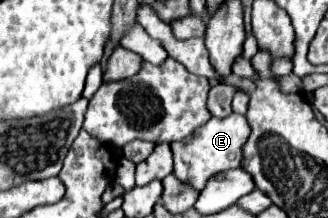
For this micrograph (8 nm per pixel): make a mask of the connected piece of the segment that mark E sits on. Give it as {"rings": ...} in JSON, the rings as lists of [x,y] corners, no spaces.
{"rings":[[[230,114],[228,118],[210,118],[202,128],[198,128],[198,132],[186,140],[186,142],[176,142],[170,144],[172,156],[174,156],[174,170],[172,174],[184,182],[190,184],[192,188],[200,190],[204,188],[206,180],[212,178],[218,172],[226,172],[232,168],[240,168],[240,160],[242,160],[242,144],[248,138],[248,122],[244,116],[240,114]]]}

